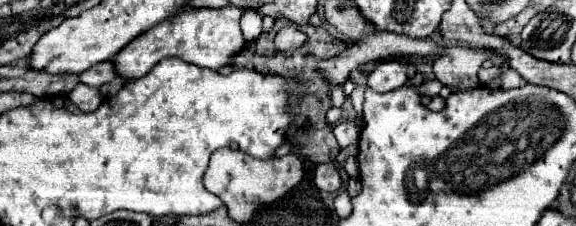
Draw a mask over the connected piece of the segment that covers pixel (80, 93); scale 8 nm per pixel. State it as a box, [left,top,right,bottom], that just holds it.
[68,84,104,112]

